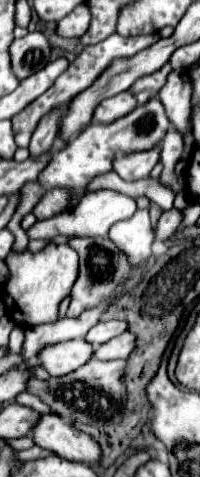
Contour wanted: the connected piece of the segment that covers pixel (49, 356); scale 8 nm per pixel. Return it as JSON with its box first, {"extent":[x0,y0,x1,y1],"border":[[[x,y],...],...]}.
{"extent":[39,340,93,376],"border":[[[67,340],[39,350],[39,364],[51,376],[65,376],[73,372],[73,368],[85,364],[85,360],[89,360],[91,354],[93,354],[93,346],[89,342]]]}

